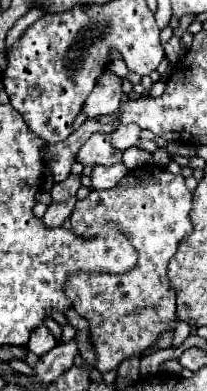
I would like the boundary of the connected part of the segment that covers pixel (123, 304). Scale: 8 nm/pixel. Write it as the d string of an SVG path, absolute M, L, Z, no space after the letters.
M147 165L141 169L129 171L117 186L105 189L105 191L91 191L89 197L77 201L73 215L69 219L75 235L85 237L85 239L95 237L95 235L99 235L101 227L105 227L107 223L115 223L115 227L127 239L131 239L131 243L139 255L135 267L127 273L109 275L103 271L95 271L95 273L75 271L67 277L67 283L65 283L65 293L67 293L73 309L83 319L89 321L89 335L91 335L91 343L95 347L95 367L101 373L117 369L121 361L131 359L133 355L143 355L143 351L155 347L159 335L175 329L175 323L177 323L175 293L169 287L167 265L171 261L171 255L175 255L179 241L191 233L189 211L191 211L191 191L185 187L183 175L173 175L159 165Z

